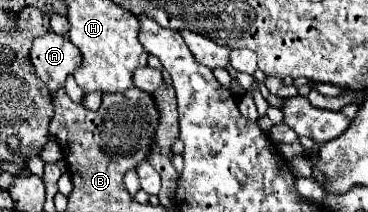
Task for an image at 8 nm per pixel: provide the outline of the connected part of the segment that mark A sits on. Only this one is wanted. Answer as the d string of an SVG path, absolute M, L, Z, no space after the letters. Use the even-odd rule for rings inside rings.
M46 32L44 36L36 38L30 50L30 60L36 68L40 80L50 88L54 94L68 74L80 66L80 50L66 38L54 32Z

